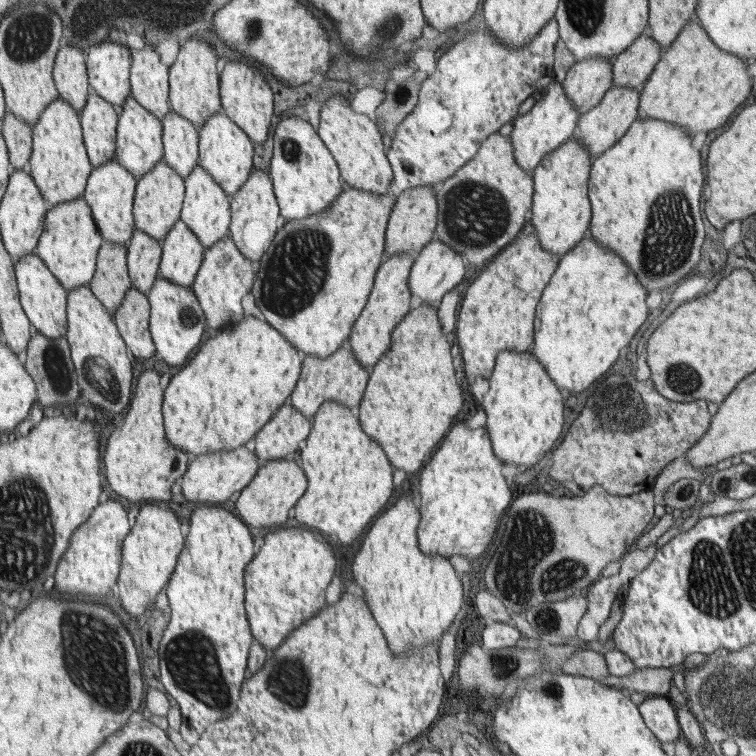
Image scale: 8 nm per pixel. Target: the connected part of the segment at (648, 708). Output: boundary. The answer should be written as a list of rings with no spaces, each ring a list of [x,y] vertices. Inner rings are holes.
[[[649,696],[640,704],[640,712],[647,721],[648,728],[656,733],[661,741],[676,742],[682,736],[676,708],[665,696]]]

